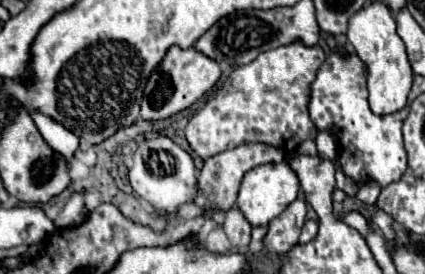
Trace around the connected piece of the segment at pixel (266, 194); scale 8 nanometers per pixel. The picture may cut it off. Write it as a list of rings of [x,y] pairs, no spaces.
[[[288,156],[278,162],[278,164],[262,164],[252,168],[250,172],[244,174],[242,186],[240,186],[240,194],[238,194],[238,208],[244,212],[244,216],[248,218],[248,222],[252,226],[266,226],[270,220],[274,220],[290,202],[296,200],[298,196],[298,188],[300,188],[300,180],[296,176],[296,172],[290,168],[288,164]]]

